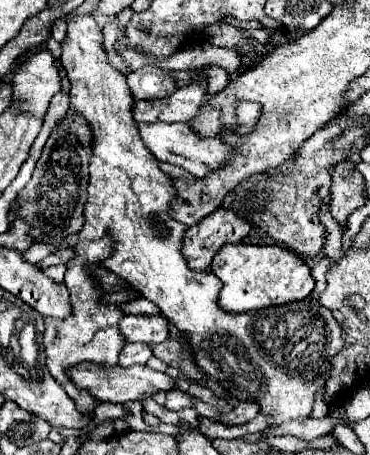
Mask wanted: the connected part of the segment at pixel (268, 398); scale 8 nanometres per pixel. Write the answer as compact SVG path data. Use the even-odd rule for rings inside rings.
M75 16L69 22L67 38L61 44L61 64L71 82L71 108L87 118L93 130L93 152L91 152L91 178L87 188L87 204L85 204L85 226L75 238L67 240L67 248L73 248L79 240L95 240L105 234L113 236L113 256L103 262L103 266L117 276L125 278L141 296L159 306L159 310L167 316L167 320L179 330L179 334L189 342L193 358L197 366L237 402L257 402L259 412L269 416L267 426L277 428L285 422L303 422L311 418L315 394L325 388L325 382L331 376L333 358L339 354L343 346L341 324L335 320L329 308L315 302L311 296L301 302L291 302L283 306L271 306L263 310L251 310L245 314L233 314L219 306L219 290L221 280L211 272L195 272L189 270L183 254L181 254L181 238L185 234L185 226L171 218L169 200L175 196L171 180L165 172L161 172L157 158L145 150L137 126L131 114L133 96L129 92L127 80L123 74L113 70L107 64L107 52L103 50L103 34L97 30L97 22L85 16Z

